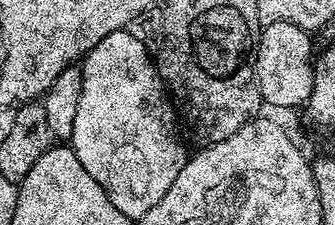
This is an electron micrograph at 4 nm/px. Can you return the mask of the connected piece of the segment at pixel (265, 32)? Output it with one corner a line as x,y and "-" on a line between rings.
271,23
262,28
257,39
257,90
261,92
262,102
266,106
274,105
277,109
293,109
296,105
304,106
313,90
313,67
315,64
315,49
308,32
295,23

